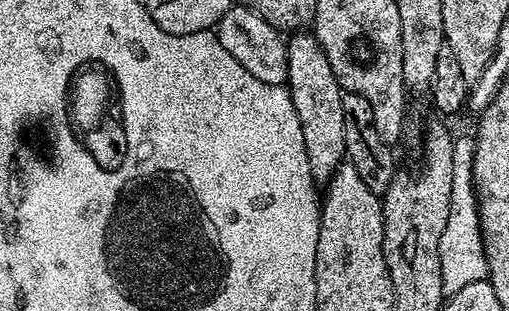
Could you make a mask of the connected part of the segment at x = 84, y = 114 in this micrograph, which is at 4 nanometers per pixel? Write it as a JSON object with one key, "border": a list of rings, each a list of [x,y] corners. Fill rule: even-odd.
{"border":[[[89,57],[89,61],[81,61],[81,65],[73,69],[73,77],[69,77],[65,93],[61,93],[65,129],[73,129],[73,145],[85,145],[85,153],[93,153],[97,169],[101,169],[101,153],[113,153],[113,149],[109,149],[109,141],[97,141],[97,137],[101,137],[101,133],[105,133],[105,137],[125,137],[125,117],[117,117],[121,101],[125,101],[125,85],[117,81],[117,73],[113,73],[113,69],[109,69],[101,57]],[[77,129],[81,129],[85,137],[77,137]],[[117,129],[121,129],[121,133],[117,133]]]}

